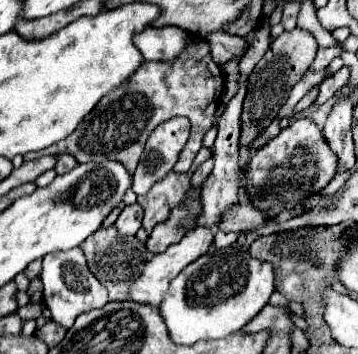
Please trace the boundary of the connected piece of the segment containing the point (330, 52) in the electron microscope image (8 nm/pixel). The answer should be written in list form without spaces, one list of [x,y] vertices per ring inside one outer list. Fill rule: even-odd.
[[[332,46],[332,48],[318,48],[318,56],[314,58],[314,64],[312,64],[310,70],[314,70],[314,72],[324,70],[330,64],[330,60],[336,58],[336,56],[340,56],[340,48],[336,48],[336,46]]]

